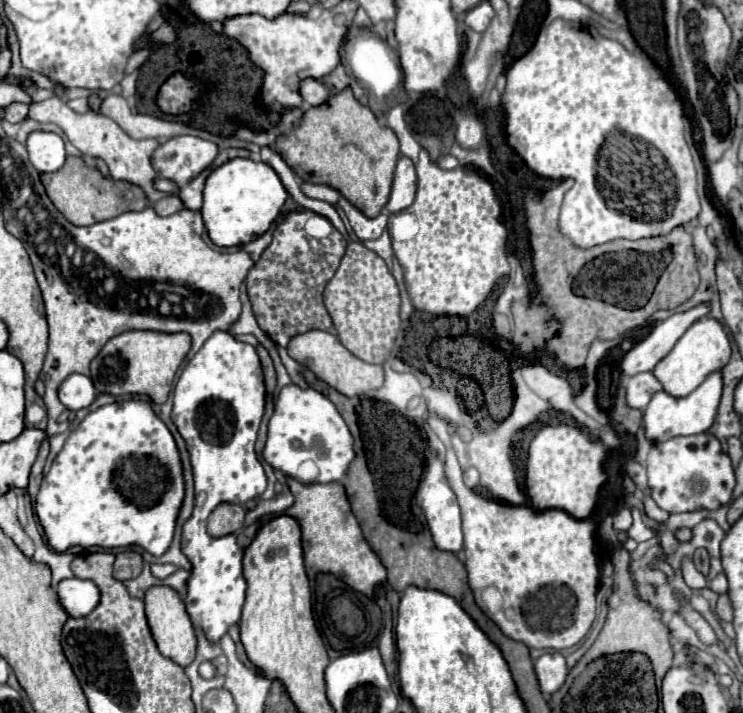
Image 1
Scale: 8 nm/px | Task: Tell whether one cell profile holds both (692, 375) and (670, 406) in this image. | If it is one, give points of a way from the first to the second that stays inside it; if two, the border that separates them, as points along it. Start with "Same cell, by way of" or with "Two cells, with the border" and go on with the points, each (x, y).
Two cells, with the border (663, 390), (669, 393), (669, 395), (673, 395), (673, 397), (685, 397), (685, 395), (699, 387), (711, 373), (721, 371)

